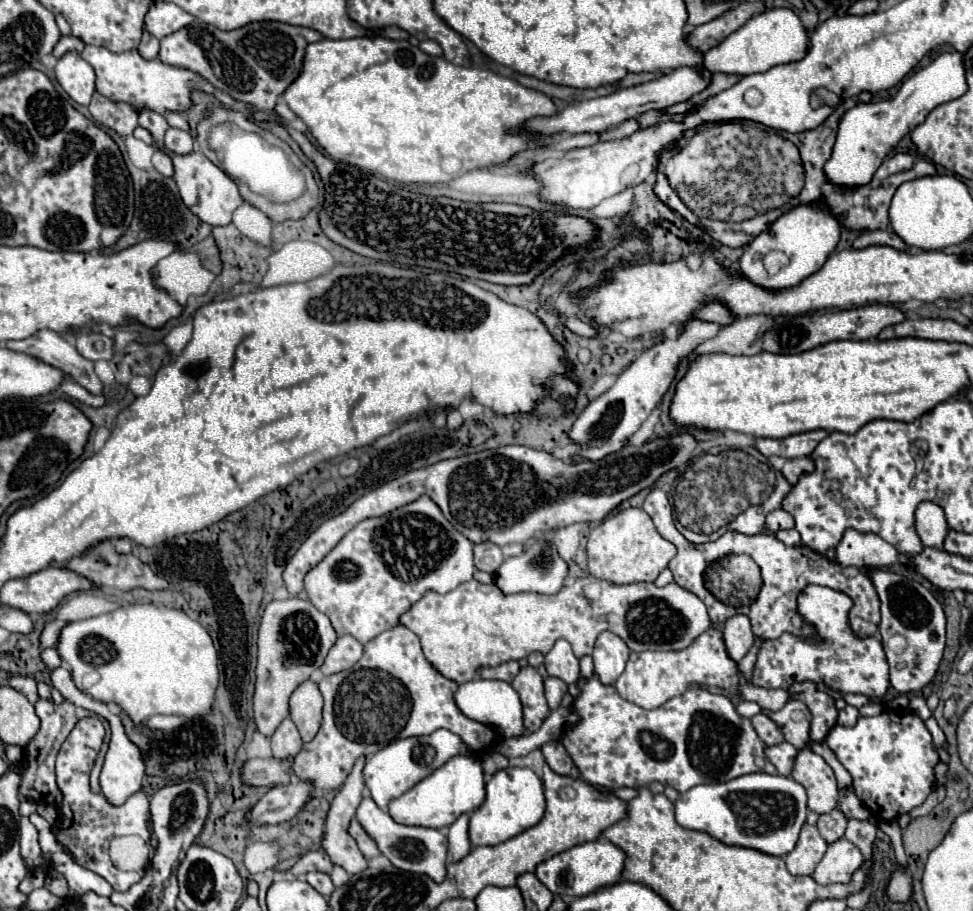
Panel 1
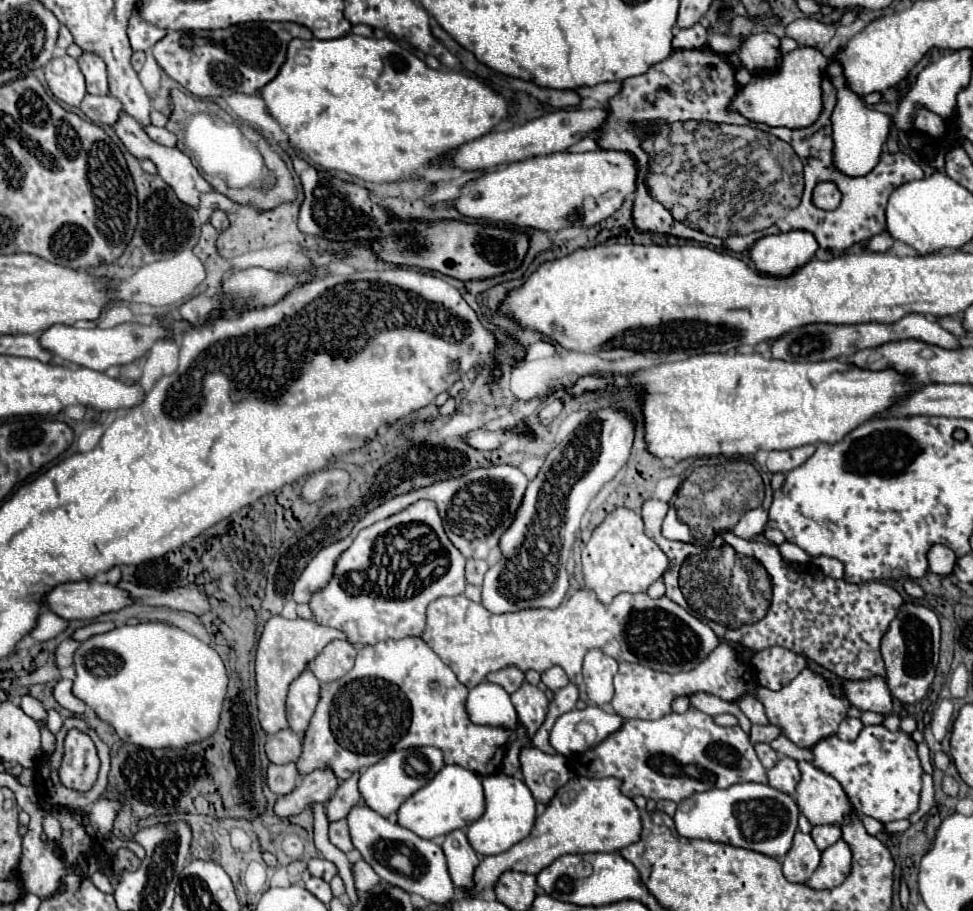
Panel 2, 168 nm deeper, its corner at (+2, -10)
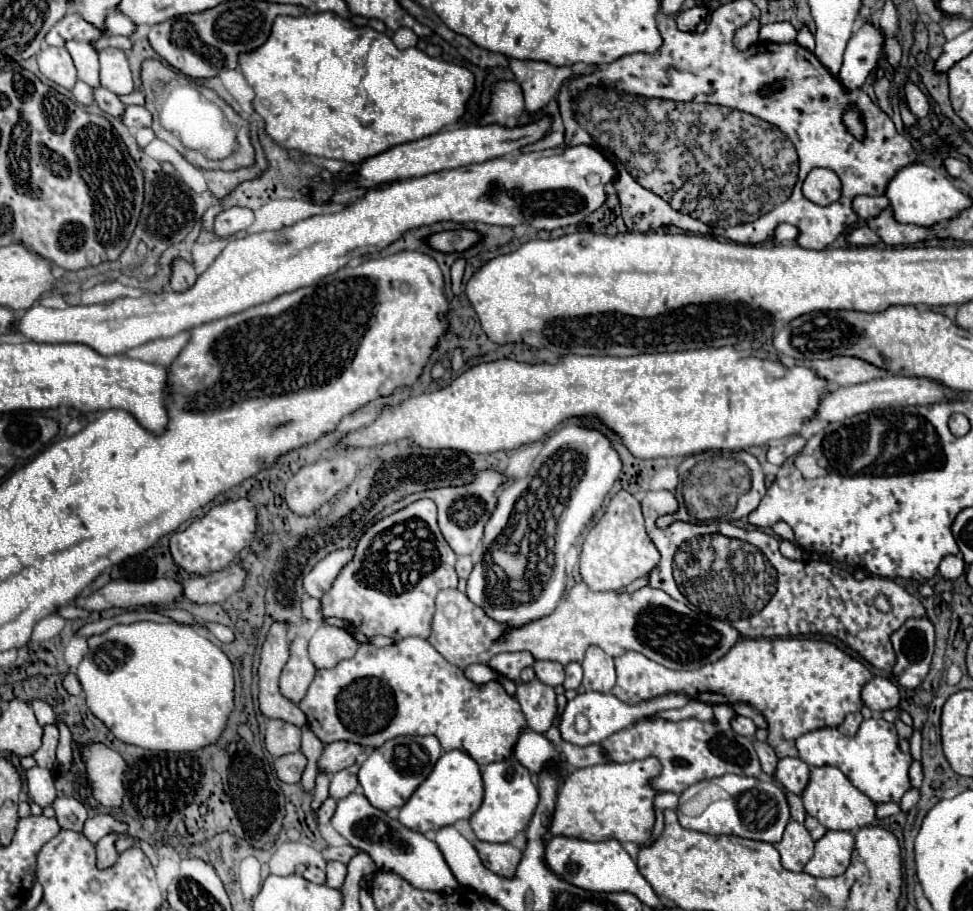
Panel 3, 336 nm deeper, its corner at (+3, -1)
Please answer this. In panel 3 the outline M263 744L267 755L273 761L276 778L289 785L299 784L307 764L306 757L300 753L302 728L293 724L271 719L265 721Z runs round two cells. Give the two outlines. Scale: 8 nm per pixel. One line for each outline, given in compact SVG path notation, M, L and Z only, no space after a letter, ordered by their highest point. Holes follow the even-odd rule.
M278 719L267 720L265 723L267 731L264 727L262 731L263 744L271 759L300 751L302 728Z
M297 751L297 753L274 758L272 761L274 774L276 774L278 780L289 785L300 783L302 773L307 764L307 759L303 756L303 753Z

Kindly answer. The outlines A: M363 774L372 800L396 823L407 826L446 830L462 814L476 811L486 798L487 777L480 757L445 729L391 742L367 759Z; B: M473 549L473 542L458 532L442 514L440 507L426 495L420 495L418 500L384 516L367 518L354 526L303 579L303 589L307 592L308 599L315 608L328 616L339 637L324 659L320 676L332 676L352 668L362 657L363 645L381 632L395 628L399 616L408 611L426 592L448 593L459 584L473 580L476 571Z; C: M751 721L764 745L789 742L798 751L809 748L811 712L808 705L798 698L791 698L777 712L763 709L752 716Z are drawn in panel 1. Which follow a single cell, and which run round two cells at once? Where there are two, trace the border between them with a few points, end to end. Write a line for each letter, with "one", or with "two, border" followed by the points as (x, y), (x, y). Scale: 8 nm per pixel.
A: two, border (476, 756), (459, 755), (450, 757), (410, 789), (394, 797), (387, 804), (387, 810)
B: two, border (339, 637), (349, 634), (363, 644)
C: two, border (761, 712), (765, 713), (780, 728), (785, 741)

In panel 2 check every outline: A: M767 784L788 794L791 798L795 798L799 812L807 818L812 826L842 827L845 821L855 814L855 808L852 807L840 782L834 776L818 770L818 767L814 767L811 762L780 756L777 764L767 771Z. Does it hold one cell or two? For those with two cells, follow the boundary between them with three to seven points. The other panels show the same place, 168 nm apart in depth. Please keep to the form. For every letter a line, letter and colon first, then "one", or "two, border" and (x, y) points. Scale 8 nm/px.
A: two, border (797, 761), (800, 779), (795, 785), (795, 797)

